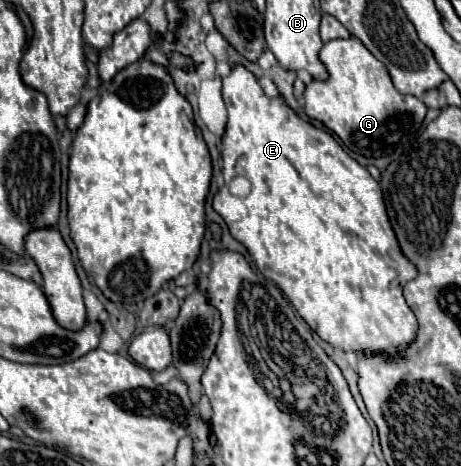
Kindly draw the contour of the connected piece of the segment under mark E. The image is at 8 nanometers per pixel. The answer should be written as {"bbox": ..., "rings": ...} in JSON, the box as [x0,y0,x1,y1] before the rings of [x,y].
{"bbox":[213,64,417,354],"rings":[[[235,64],[221,82],[227,106],[227,124],[221,136],[225,184],[215,194],[213,208],[223,216],[231,236],[249,250],[259,272],[283,290],[301,318],[325,342],[355,354],[395,354],[407,348],[415,338],[417,318],[403,298],[403,286],[417,276],[417,270],[397,246],[379,182],[329,132],[299,118],[283,96],[267,96],[245,66]]]}

